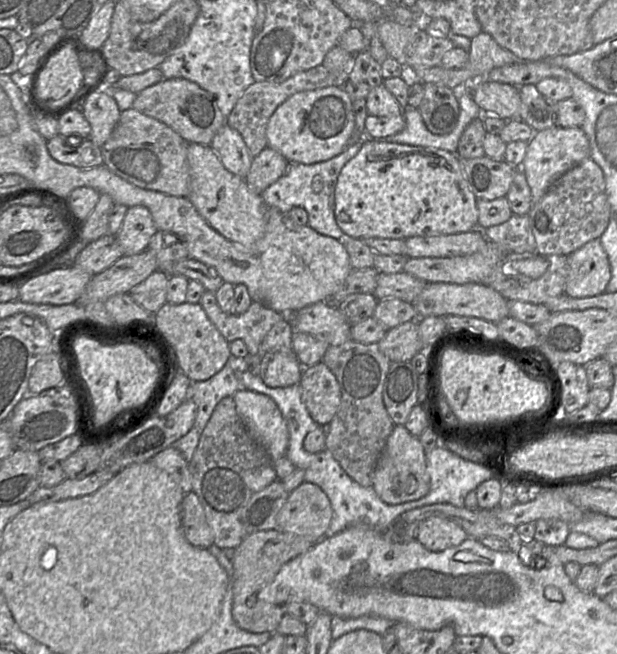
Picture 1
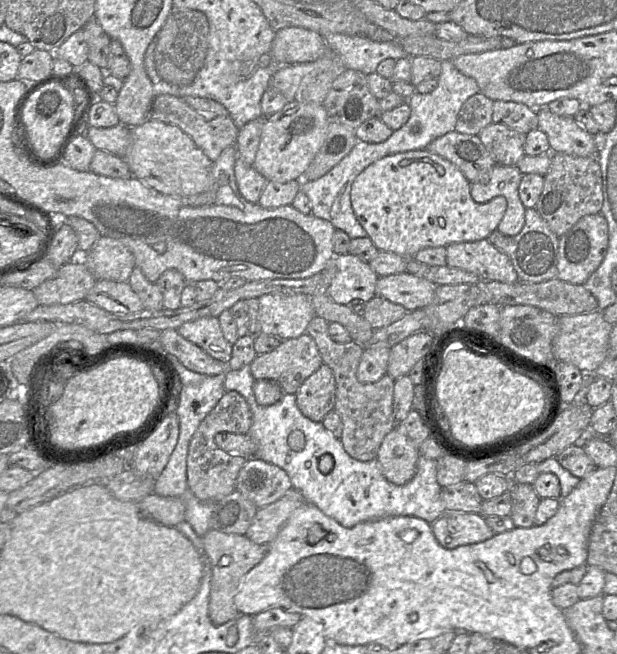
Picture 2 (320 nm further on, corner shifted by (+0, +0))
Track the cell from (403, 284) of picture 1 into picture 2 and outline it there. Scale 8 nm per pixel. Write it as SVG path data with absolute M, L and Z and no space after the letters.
M352 254L336 255L324 269L329 278L328 295L340 305L352 300L368 302L376 296L378 275L369 263Z

